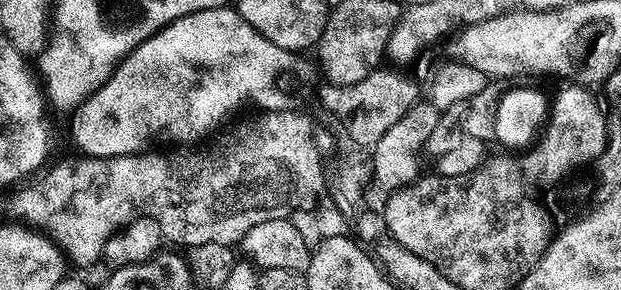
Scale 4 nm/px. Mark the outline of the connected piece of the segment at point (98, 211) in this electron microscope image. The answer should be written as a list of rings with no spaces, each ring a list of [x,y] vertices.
[[[265,111],[255,113],[252,119],[243,119],[236,125],[235,131],[223,135],[220,139],[212,138],[206,144],[207,151],[195,151],[199,149],[167,149],[163,151],[151,151],[144,149],[137,155],[118,155],[108,159],[93,159],[90,157],[78,157],[79,159],[67,159],[59,163],[47,175],[47,180],[40,187],[31,191],[31,199],[23,203],[23,215],[32,219],[35,223],[44,223],[47,226],[46,234],[65,252],[66,258],[71,259],[79,267],[91,267],[102,260],[105,241],[113,237],[122,227],[129,226],[135,219],[152,219],[161,225],[161,233],[168,244],[180,243],[183,249],[196,247],[197,245],[209,245],[210,243],[226,243],[228,245],[238,244],[239,240],[253,229],[253,225],[261,225],[261,221],[277,221],[278,219],[290,219],[295,211],[309,210],[320,202],[319,194],[325,191],[325,163],[319,156],[319,147],[315,144],[315,131],[305,116],[294,111]]]

